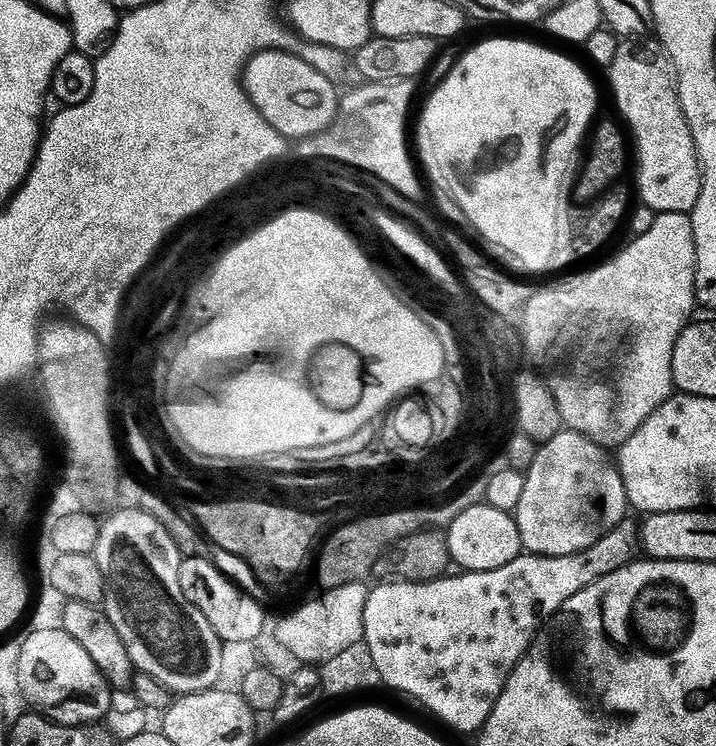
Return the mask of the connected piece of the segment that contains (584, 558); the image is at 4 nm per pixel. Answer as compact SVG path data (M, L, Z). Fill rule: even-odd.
M625 518L606 530L602 538L590 542L586 550L574 554L538 554L521 551L512 561L496 569L465 571L457 577L439 576L426 582L413 580L386 580L376 582L368 589L362 612L363 643L370 650L375 669L384 688L413 696L424 708L437 716L441 725L459 729L477 729L484 726L506 678L514 666L528 653L536 631L544 620L555 617L567 600L578 590L598 582L602 574L610 574L626 566L638 556L638 524Z

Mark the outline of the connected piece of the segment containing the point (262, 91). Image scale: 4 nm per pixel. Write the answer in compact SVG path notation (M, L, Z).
M267 48L256 52L244 64L244 93L254 102L258 114L274 126L274 130L292 137L312 136L321 132L336 113L338 91L333 77L322 74L295 52Z

